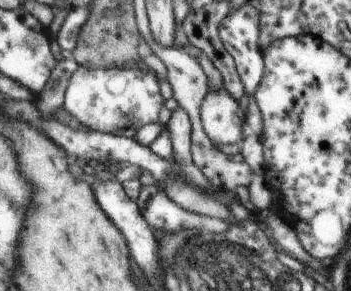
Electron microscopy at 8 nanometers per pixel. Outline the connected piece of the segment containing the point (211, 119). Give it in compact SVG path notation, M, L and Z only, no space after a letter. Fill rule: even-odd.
M225 86L206 95L201 106L201 119L216 146L240 145L249 132L243 108Z

